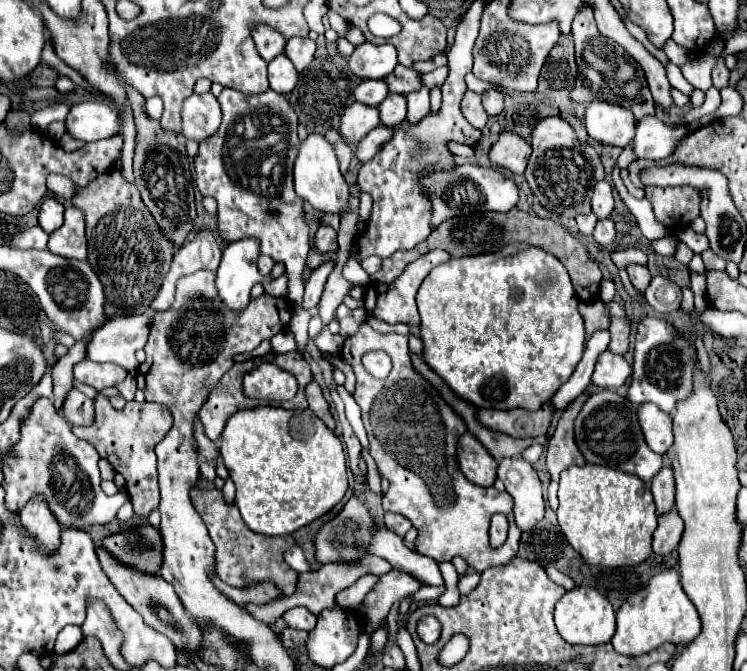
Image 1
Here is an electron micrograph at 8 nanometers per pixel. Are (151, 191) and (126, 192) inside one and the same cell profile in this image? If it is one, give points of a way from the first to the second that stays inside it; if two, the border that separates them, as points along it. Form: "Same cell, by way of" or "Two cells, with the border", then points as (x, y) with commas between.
Two cells, with the border (134, 182), (134, 185), (139, 189), (144, 205), (148, 207), (149, 212), (156, 219), (161, 232), (164, 232), (164, 235), (173, 242)

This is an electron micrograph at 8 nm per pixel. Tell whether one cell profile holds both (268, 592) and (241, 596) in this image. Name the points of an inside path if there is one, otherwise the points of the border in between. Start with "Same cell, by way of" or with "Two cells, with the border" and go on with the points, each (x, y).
Same cell, by way of (257, 598)

